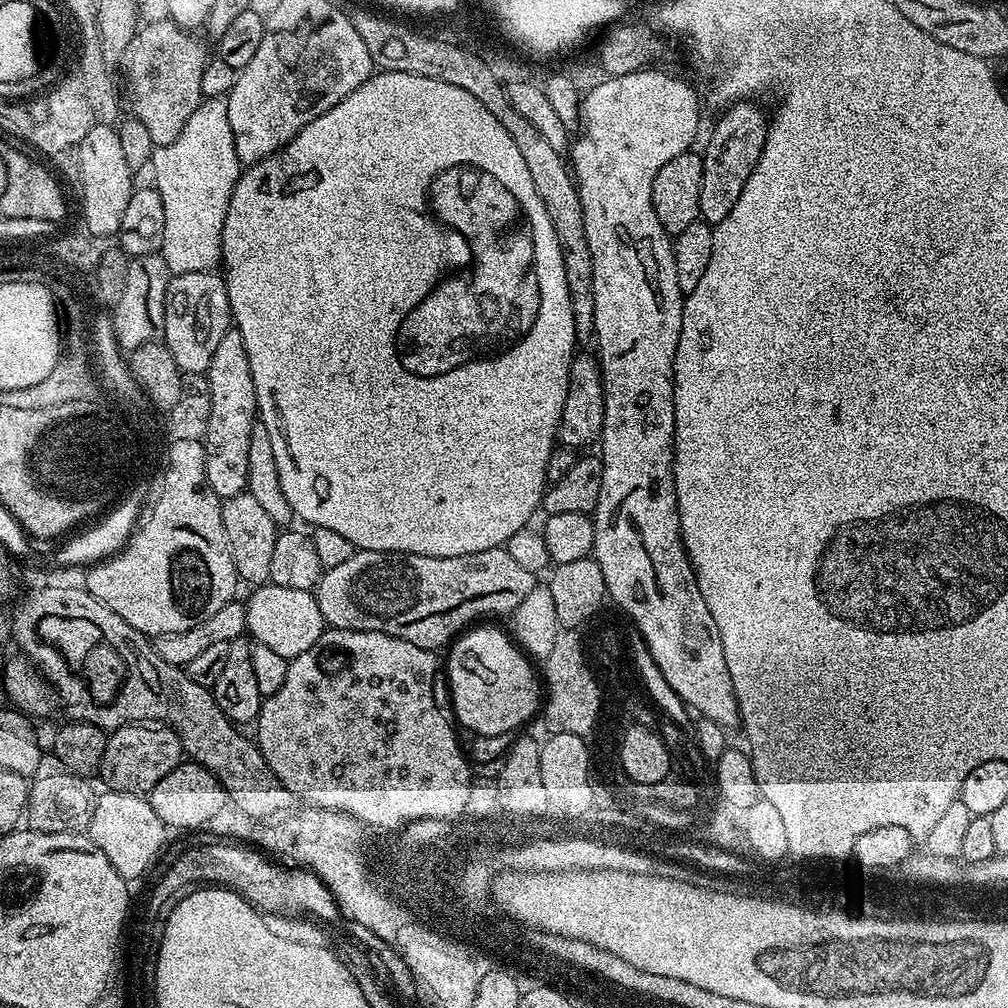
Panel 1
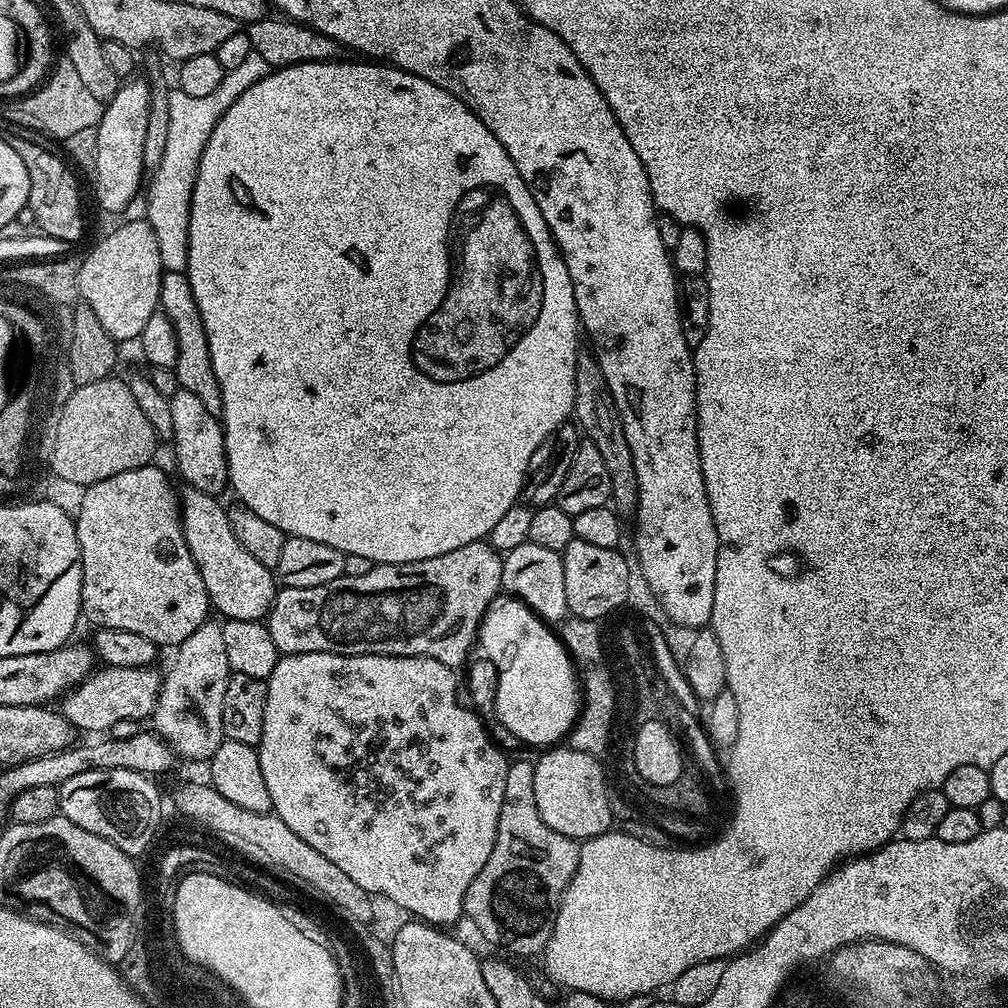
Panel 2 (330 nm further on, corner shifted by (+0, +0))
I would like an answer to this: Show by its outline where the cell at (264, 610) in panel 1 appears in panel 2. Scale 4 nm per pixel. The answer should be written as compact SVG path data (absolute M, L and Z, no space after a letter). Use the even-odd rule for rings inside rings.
M189 486L184 490L180 510L184 541L194 558L196 569L202 574L209 605L229 620L263 621L272 609L278 591L273 569L262 566L258 558L246 554L238 538L234 538L234 530L230 530L228 508L220 505L213 493Z

